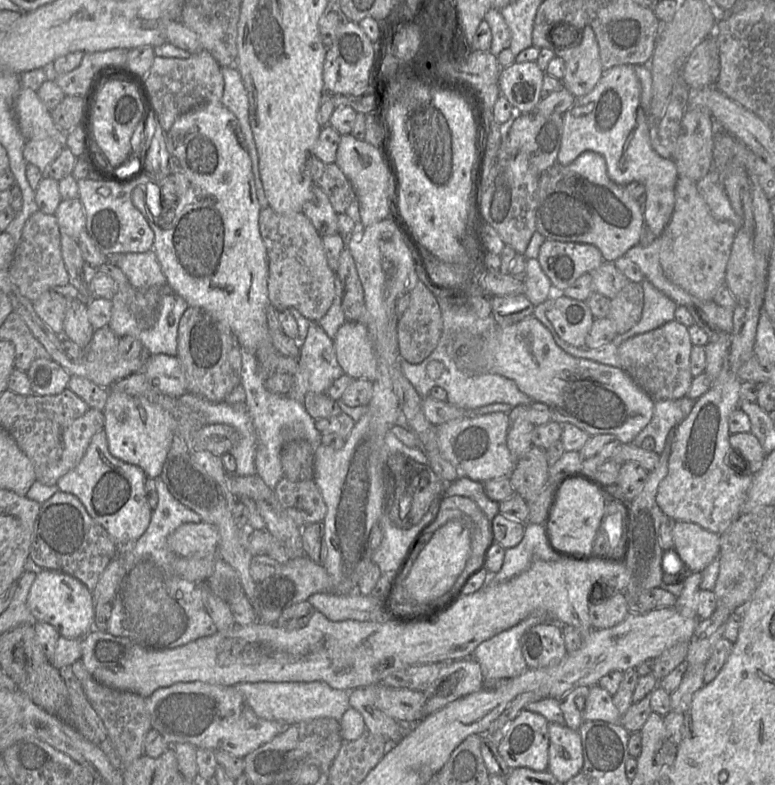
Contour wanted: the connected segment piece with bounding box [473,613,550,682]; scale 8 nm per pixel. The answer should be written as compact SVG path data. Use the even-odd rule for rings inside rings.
M533 613L515 626L480 643L473 651L483 677L504 682L529 669L520 646L523 634L531 627L550 622L544 613Z

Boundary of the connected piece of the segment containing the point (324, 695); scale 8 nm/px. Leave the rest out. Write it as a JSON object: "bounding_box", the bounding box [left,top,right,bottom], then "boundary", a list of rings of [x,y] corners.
{"bounding_box":[234,681,349,726],"boundary":[[[322,681],[310,682],[255,682],[238,683],[234,687],[243,695],[253,712],[262,719],[281,721],[288,726],[297,722],[308,721],[316,718],[332,718],[340,722],[349,706],[349,691],[335,689]]]}

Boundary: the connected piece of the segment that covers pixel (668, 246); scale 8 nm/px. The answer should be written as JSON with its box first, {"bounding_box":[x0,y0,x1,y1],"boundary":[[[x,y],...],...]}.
{"bounding_box":[660,175,738,301],"boundary":[[[679,175],[678,180],[675,186],[675,205],[674,210],[671,215],[671,218],[665,227],[664,231],[660,235],[660,264],[663,269],[665,276],[674,284],[678,285],[679,287],[683,288],[689,294],[706,301],[713,301],[713,297],[716,291],[725,285],[725,274],[726,274],[726,266],[730,257],[732,244],[734,242],[734,238],[738,231],[738,227],[729,221],[718,220],[713,217],[710,212],[708,205],[706,204],[704,198],[699,193],[697,188],[697,183],[692,181],[686,176]]]}

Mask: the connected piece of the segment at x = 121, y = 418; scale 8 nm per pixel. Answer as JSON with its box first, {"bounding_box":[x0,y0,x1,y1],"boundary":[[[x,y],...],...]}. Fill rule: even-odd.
{"bounding_box":[102,387,176,478],"boundary":[[[110,387],[108,389],[108,399],[102,412],[103,431],[107,436],[110,454],[141,468],[148,478],[159,477],[176,433],[174,419],[166,410],[144,397],[114,391]]]}

